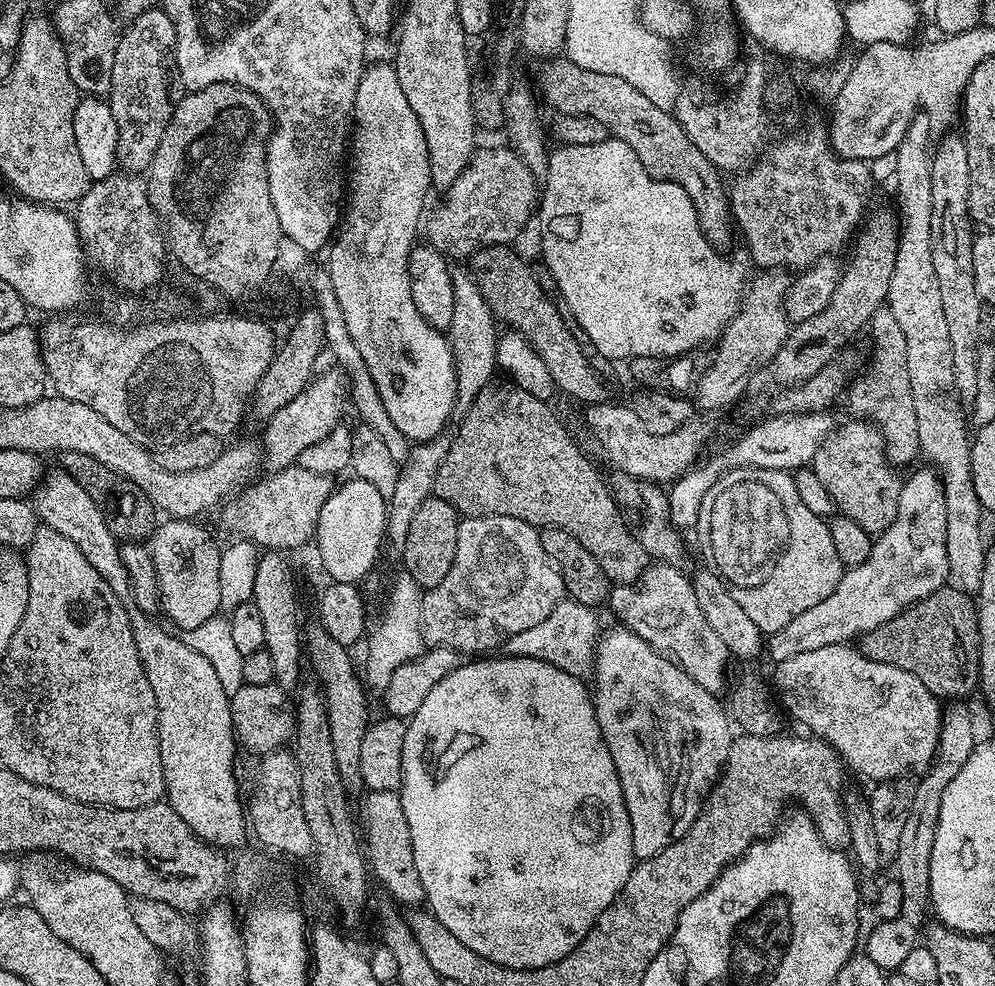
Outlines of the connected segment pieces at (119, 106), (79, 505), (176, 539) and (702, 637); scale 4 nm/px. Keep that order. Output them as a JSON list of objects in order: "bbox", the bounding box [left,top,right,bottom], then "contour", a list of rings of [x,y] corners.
[{"bbox":[106,6,182,174],"contour":[[[159,6],[138,14],[127,27],[125,32],[123,29],[119,33],[116,41],[114,74],[106,99],[114,110],[114,122],[118,122],[117,165],[125,172],[144,174],[152,165],[158,142],[162,142],[162,134],[166,134],[166,126],[172,120],[172,109],[182,95],[180,71],[176,61],[176,31],[172,19]]]},{"bbox":[30,470,133,606],"contour":[[[63,470],[55,471],[49,476],[47,473],[41,479],[31,497],[30,503],[36,509],[37,521],[45,528],[58,530],[58,534],[62,534],[62,538],[70,538],[70,542],[74,542],[74,546],[78,546],[78,550],[82,550],[86,562],[90,562],[90,566],[94,566],[94,570],[98,570],[98,574],[102,574],[102,578],[110,586],[110,590],[114,590],[117,598],[126,606],[131,605],[133,601],[130,578],[126,574],[126,566],[122,562],[120,544],[116,536],[110,532],[109,526],[106,526],[102,510],[69,473]]]},{"bbox":[150,518,222,630],"contour":[[[168,518],[163,522],[165,524],[155,525],[150,536],[154,570],[158,572],[160,606],[163,615],[168,615],[180,630],[194,629],[221,611],[219,560],[222,548],[195,519]]]},{"bbox":[608,561,730,695],"contour":[[[657,561],[645,568],[636,583],[613,585],[609,589],[608,607],[623,627],[675,660],[703,689],[717,695],[724,684],[730,653],[704,616],[689,575],[676,567],[667,561]]]}]

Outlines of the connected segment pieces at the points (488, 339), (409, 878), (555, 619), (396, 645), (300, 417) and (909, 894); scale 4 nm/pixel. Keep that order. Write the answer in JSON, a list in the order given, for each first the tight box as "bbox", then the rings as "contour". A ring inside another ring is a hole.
[{"bbox":[446,267,498,410],"contour":[[[467,267],[452,268],[452,285],[454,286],[454,318],[450,318],[450,326],[446,335],[452,345],[452,357],[456,363],[456,403],[455,407],[467,410],[478,398],[478,394],[487,384],[493,383],[492,376],[498,372],[496,363],[496,343],[498,339],[498,321],[493,316],[482,290],[476,285],[473,273]]]},{"bbox":[358,791,425,906],"contour":[[[397,791],[368,792],[358,806],[358,822],[362,829],[364,852],[373,877],[380,878],[392,894],[395,903],[416,906],[425,901],[422,880],[415,865],[413,843],[410,842],[410,826],[403,813]],[[404,903],[404,904],[403,904]]]},{"bbox":[506,598,602,678],"contour":[[[565,598],[558,606],[554,606],[554,610],[545,620],[538,622],[538,626],[530,626],[530,630],[522,630],[522,634],[511,636],[506,641],[507,655],[538,658],[558,666],[558,670],[566,670],[566,674],[581,678],[591,677],[596,662],[596,641],[602,632],[596,615],[597,609]]]},{"bbox":[362,574,426,690],"contour":[[[400,574],[400,577],[393,582],[392,589],[388,592],[388,601],[384,604],[384,613],[381,614],[376,629],[374,624],[366,640],[368,662],[364,668],[362,666],[362,672],[366,680],[368,675],[369,685],[372,683],[374,687],[380,688],[379,690],[387,689],[394,670],[398,670],[398,666],[410,662],[425,651],[426,641],[422,631],[423,601],[424,592],[416,585],[414,578],[410,578],[407,574]]]},{"bbox":[262,368,349,472],"contour":[[[332,368],[317,373],[307,387],[286,406],[282,406],[262,431],[262,462],[267,471],[278,472],[300,460],[300,454],[308,446],[322,438],[341,423],[341,416],[349,397],[349,381],[341,369]]]},{"bbox":[863,702,978,970],"contour":[[[948,702],[943,705],[940,714],[940,733],[936,742],[936,754],[932,757],[932,763],[928,765],[924,776],[914,784],[914,798],[910,798],[910,810],[906,814],[906,823],[902,830],[902,838],[898,841],[898,854],[894,861],[894,879],[902,886],[902,914],[898,914],[898,918],[890,918],[889,920],[880,920],[877,928],[868,936],[868,941],[863,941],[863,955],[870,958],[870,962],[874,962],[874,966],[885,970],[899,970],[902,962],[906,959],[906,954],[910,950],[914,950],[918,941],[922,936],[922,929],[925,927],[924,908],[926,912],[926,901],[928,900],[928,874],[930,850],[934,848],[934,838],[938,824],[938,810],[942,808],[942,794],[946,794],[946,786],[954,778],[954,774],[958,774],[958,770],[962,770],[962,766],[966,762],[966,758],[970,758],[972,749],[978,743],[976,732],[972,729],[972,712],[967,708],[964,702]]]}]

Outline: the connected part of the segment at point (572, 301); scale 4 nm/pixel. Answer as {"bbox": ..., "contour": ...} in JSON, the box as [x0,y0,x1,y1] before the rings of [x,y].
{"bbox":[538,138,746,362],"contour":[[[615,138],[593,139],[583,144],[561,143],[561,148],[553,147],[548,154],[548,173],[542,177],[542,195],[538,200],[538,220],[540,216],[540,248],[544,251],[542,262],[554,274],[556,292],[566,309],[567,315],[574,321],[575,327],[582,333],[583,339],[596,347],[600,356],[608,360],[624,360],[630,362],[643,356],[663,356],[675,358],[684,352],[697,351],[707,340],[719,341],[724,327],[731,322],[740,308],[740,301],[746,291],[744,268],[738,261],[728,261],[723,251],[717,250],[702,234],[698,226],[698,214],[686,198],[686,190],[669,180],[661,180],[653,173],[647,172],[638,162],[638,154],[626,146],[626,142]]]}

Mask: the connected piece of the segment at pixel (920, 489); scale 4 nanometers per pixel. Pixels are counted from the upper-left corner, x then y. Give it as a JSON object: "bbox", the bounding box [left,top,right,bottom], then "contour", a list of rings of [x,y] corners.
{"bbox":[766,466,949,662],"contour":[[[923,466],[912,477],[900,485],[898,510],[885,532],[879,533],[872,541],[872,549],[866,562],[853,564],[841,576],[837,588],[822,602],[815,603],[810,610],[794,614],[782,630],[771,633],[766,640],[766,656],[772,662],[794,658],[794,654],[806,654],[806,650],[822,650],[822,646],[831,644],[848,644],[864,635],[865,632],[890,622],[899,612],[905,612],[909,606],[934,594],[939,588],[949,583],[948,559],[946,558],[946,502],[944,487],[939,475],[931,467]]]}

